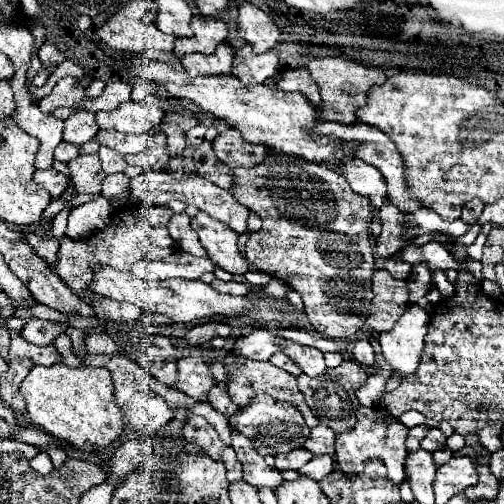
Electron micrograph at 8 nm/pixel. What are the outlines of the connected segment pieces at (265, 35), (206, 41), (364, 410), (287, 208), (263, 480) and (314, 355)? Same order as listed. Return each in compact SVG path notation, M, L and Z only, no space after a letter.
M247 1L239 5L239 35L253 45L255 53L265 53L283 43L281 31L273 19Z
M195 15L191 22L195 35L189 37L189 39L177 39L175 41L175 51L179 55L185 55L185 53L213 53L217 49L217 45L227 39L229 29L221 19Z
M359 407L357 411L357 425L347 431L347 433L339 433L335 439L335 457L341 471L345 471L347 475L351 475L351 471L363 471L365 465L371 459L379 459L385 463L389 479L393 483L403 483L405 473L403 473L403 465L405 459L409 455L407 451L407 433L409 429L403 423L393 421L393 417L389 413L385 413L379 407Z
M269 157L259 167L249 171L233 169L233 175L237 177L233 197L263 219L263 227L249 235L245 257L255 269L285 281L301 295L307 317L319 333L323 333L327 339L347 339L365 325L373 299L371 269L375 267L375 253L371 233L371 203L367 197L351 191L347 179L335 171L329 171L327 165L301 161L297 167L287 167L291 159L287 157L283 161L285 165L279 161L275 163L275 157Z
M233 431L233 445L231 447L235 449L237 459L243 463L245 481L251 483L253 487L275 489L275 487L279 487L279 483L285 481L281 471L277 471L275 467L269 467L265 463L265 459L255 451L255 447L251 445L251 441L247 437Z
M277 339L277 343L283 345L283 353L287 353L295 363L299 363L299 367L303 369L305 375L319 377L325 373L327 365L325 365L323 353L319 349L299 345L299 343L289 341L289 339Z

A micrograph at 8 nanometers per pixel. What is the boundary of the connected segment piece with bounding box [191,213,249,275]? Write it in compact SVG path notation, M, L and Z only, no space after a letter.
M197 213L191 219L191 227L193 231L197 231L207 255L215 263L219 263L221 269L233 275L243 275L249 271L247 259L237 249L239 235L231 231L231 227L227 227L225 223L219 223L217 219L211 219L207 213Z

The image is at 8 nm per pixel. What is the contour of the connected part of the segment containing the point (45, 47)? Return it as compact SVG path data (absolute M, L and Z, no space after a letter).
M47 41L41 45L41 49L37 51L37 55L39 55L41 63L43 63L43 71L37 75L35 85L43 85L47 81L47 77L51 75L51 69L53 69L51 65L59 65L65 59L65 55L55 45L51 45Z

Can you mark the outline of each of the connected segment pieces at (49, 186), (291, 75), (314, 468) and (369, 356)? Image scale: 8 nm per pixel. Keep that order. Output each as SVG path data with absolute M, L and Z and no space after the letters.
M49 167L49 169L43 169L43 171L35 171L35 177L33 177L39 185L43 185L53 197L59 197L65 193L65 189L69 187L71 179L69 175L65 173L59 173L57 169Z
M299 67L299 69L293 69L293 71L285 71L283 77L281 77L281 81L277 83L277 89L299 91L299 93L303 93L317 107L321 103L319 87L315 87L315 81L311 79L311 73L305 71L305 67Z
M319 455L319 457L313 457L307 465L303 465L299 469L299 473L315 479L315 481L321 481L323 477L329 475L329 471L333 471L333 459L329 455Z
M359 339L359 341L355 343L353 357L355 357L361 365L371 367L371 365L375 363L375 349L373 349L373 345L371 345L367 339Z

